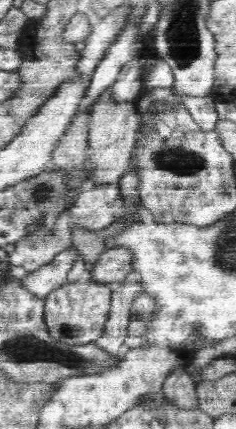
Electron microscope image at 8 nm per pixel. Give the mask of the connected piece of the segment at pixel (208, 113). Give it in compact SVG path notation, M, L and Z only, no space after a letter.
M173 86L150 90L149 95L154 100L165 100L170 104L184 107L202 130L213 130L220 119L215 108L216 98L213 95L190 96L185 92L179 92Z

